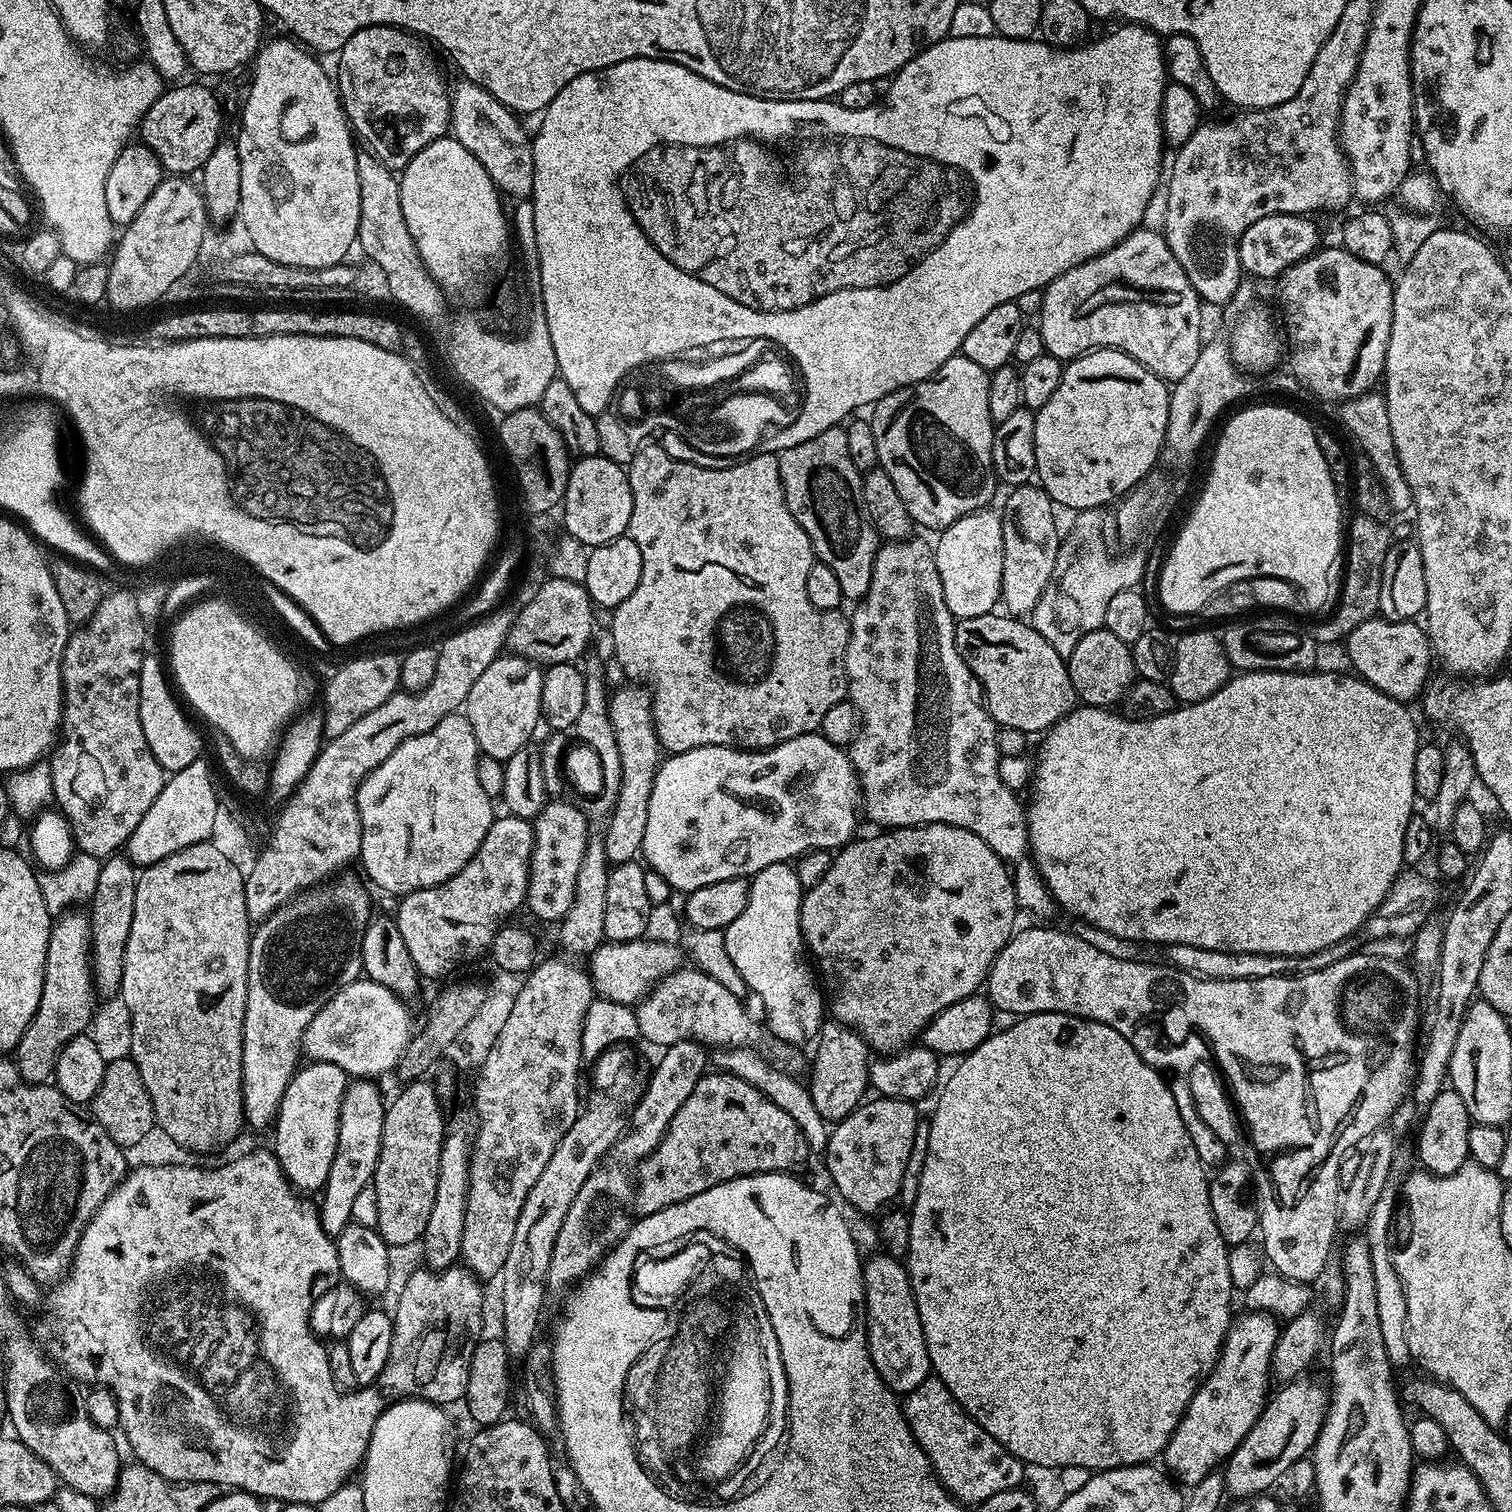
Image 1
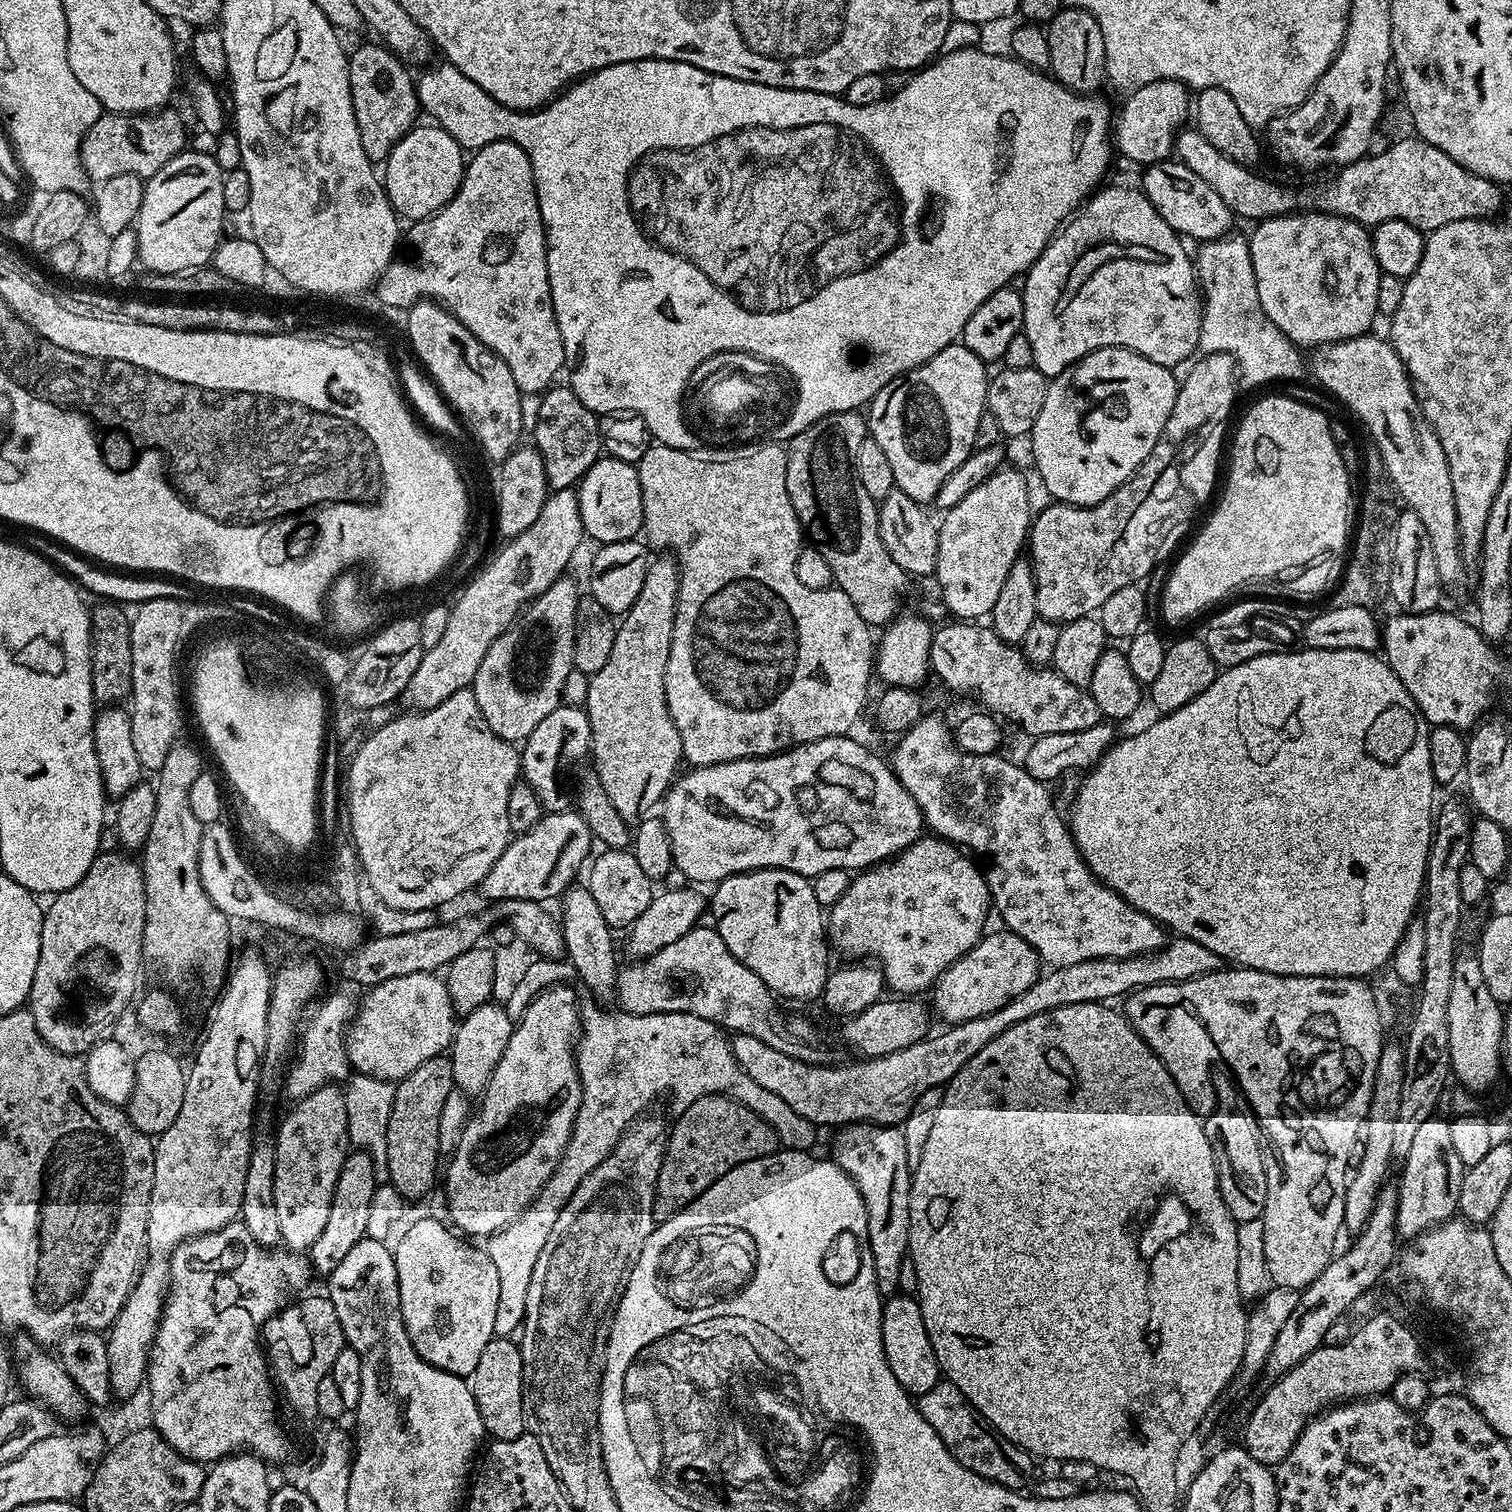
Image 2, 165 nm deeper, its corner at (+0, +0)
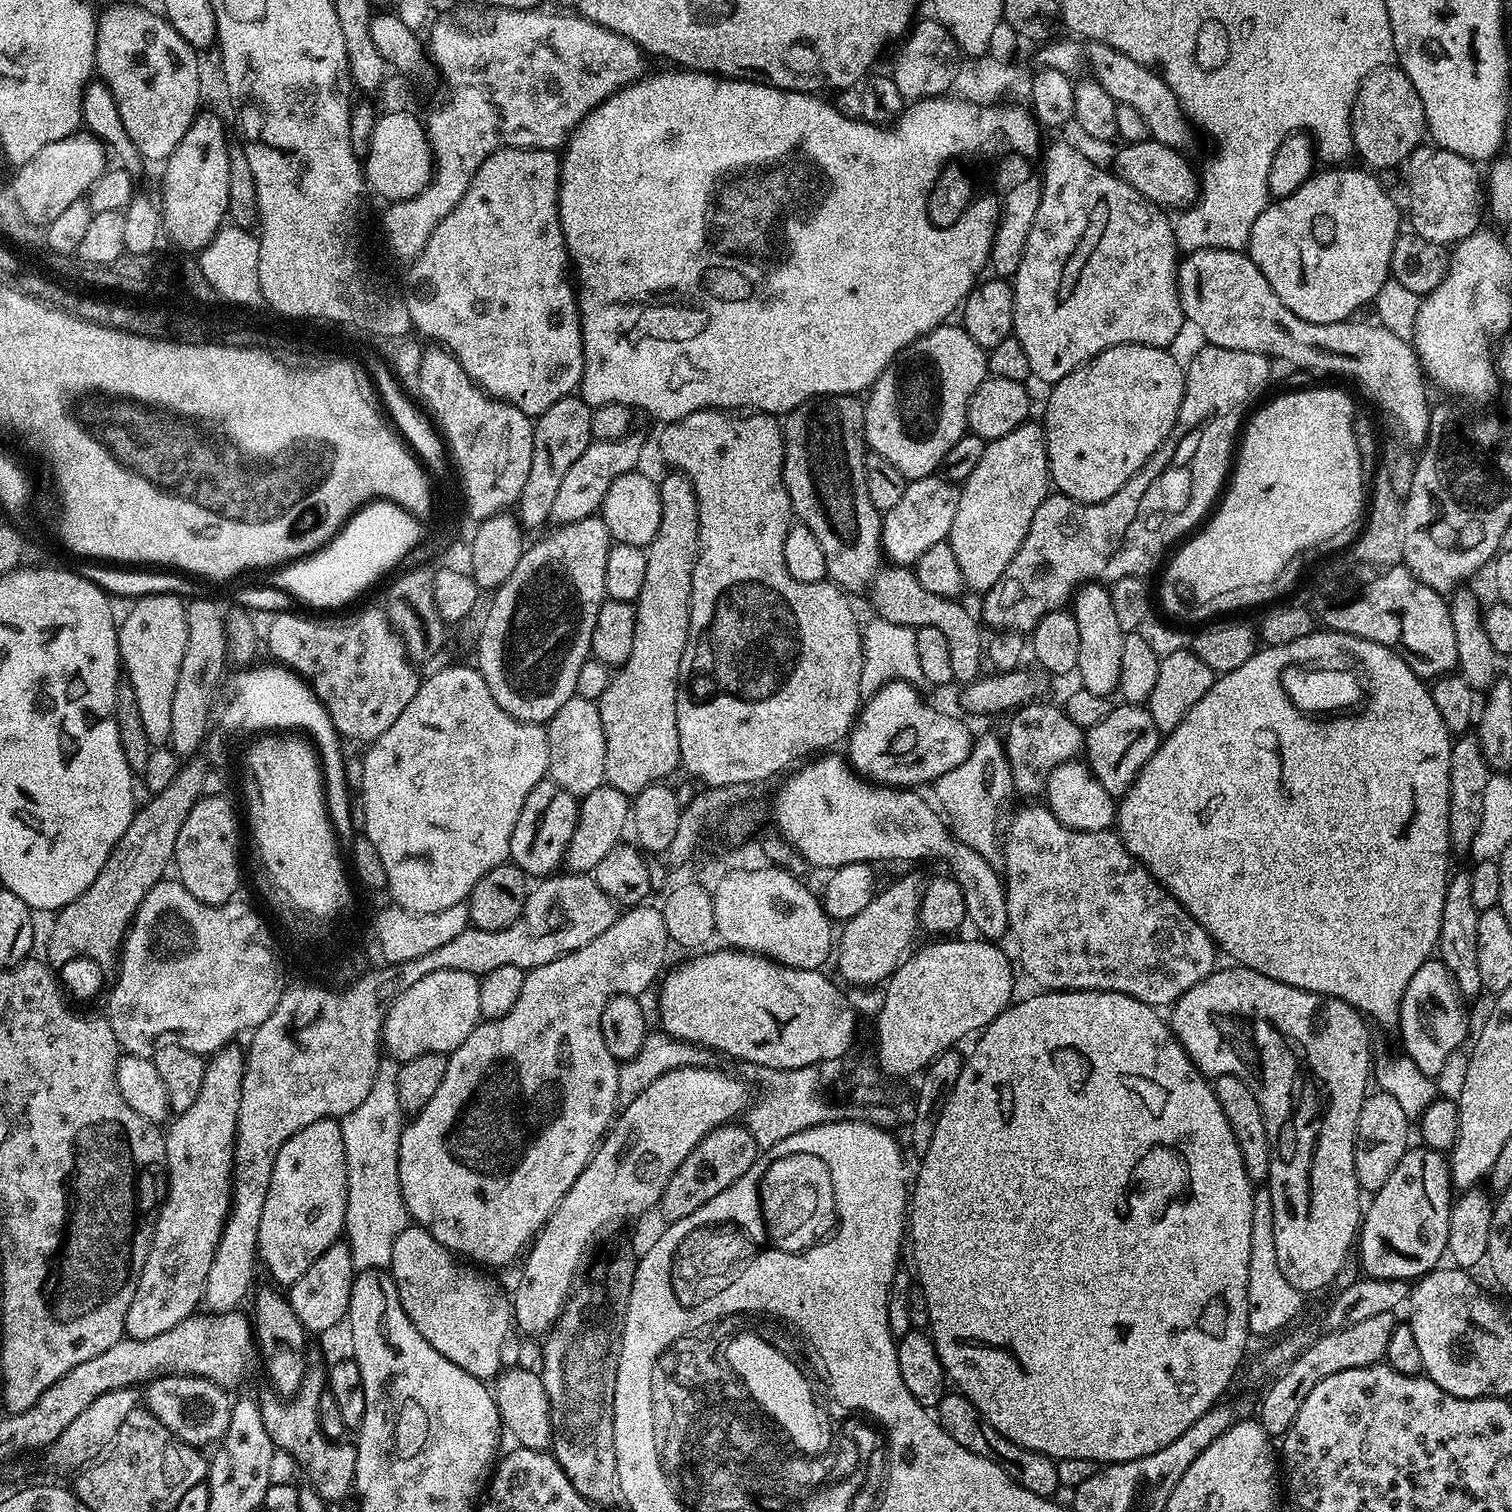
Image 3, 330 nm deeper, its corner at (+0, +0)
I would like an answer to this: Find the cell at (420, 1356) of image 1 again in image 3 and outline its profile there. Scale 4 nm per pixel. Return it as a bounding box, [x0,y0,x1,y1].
[390,1226,514,1382]

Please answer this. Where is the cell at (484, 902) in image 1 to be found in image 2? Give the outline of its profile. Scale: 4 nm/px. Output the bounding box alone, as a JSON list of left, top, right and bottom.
[478,811,594,902]

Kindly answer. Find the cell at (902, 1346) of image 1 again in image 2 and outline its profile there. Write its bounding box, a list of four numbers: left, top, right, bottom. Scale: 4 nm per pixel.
[882,1294,942,1398]

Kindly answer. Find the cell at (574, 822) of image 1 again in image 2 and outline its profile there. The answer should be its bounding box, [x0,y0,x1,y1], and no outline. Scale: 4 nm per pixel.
[562,886,616,1002]

